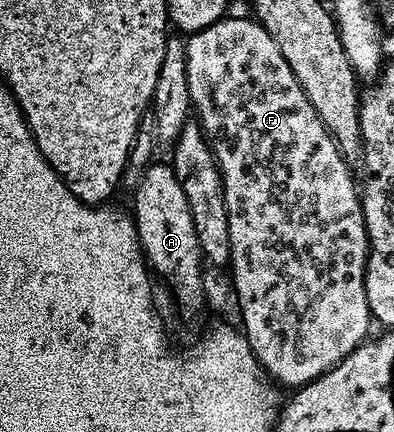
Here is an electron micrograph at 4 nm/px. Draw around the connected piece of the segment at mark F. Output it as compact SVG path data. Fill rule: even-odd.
M225 16L220 21L210 24L210 28L191 35L184 47L186 76L190 84L192 110L212 149L223 182L225 206L229 218L230 269L232 268L230 286L234 291L234 298L236 294L237 304L240 305L240 318L244 321L242 333L247 338L256 361L260 363L269 379L275 380L281 387L299 388L307 386L315 378L322 377L327 370L333 370L342 359L350 356L369 337L368 325L373 325L374 319L366 300L368 233L364 223L362 198L358 193L358 182L352 179L352 174L348 171L351 170L349 163L344 161L336 142L322 124L318 112L314 110L314 104L306 100L306 92L302 92L294 72L290 72L290 64L286 64L282 52L278 52L278 44L274 44L270 32L266 32L266 28L259 22L251 17L248 18Z

